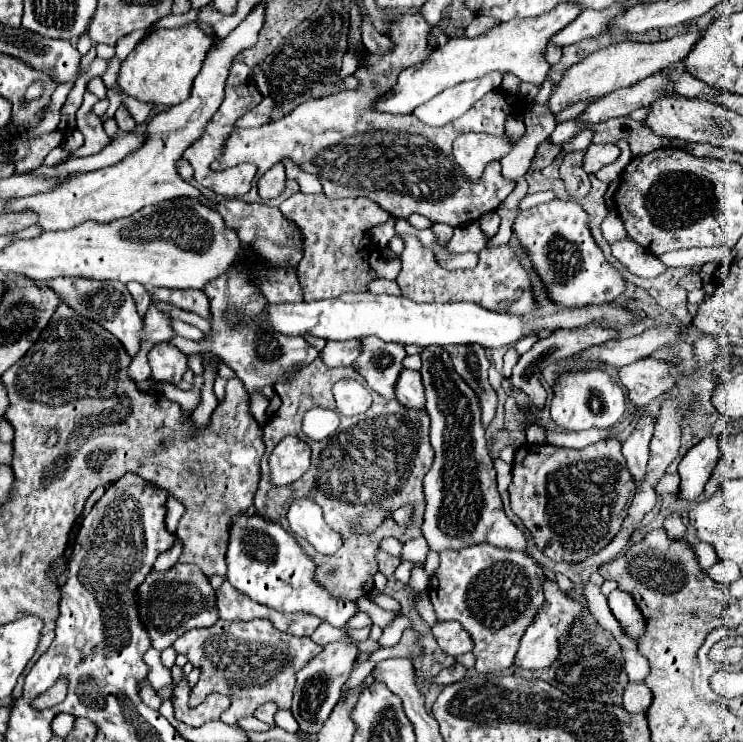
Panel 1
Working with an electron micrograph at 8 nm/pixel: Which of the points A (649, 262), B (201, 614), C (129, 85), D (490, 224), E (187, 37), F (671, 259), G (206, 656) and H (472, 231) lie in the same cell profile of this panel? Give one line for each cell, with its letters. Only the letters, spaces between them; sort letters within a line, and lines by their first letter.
A
B
C E
D
F
G
H

